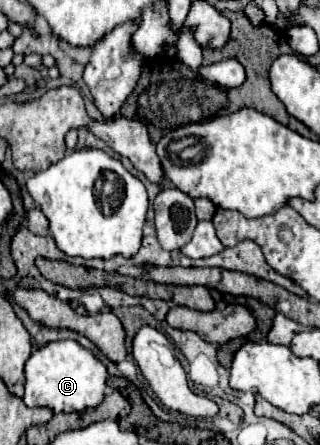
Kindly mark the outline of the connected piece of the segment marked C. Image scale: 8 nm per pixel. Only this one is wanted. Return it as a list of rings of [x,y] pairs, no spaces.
[[[74,340],[50,342],[32,352],[26,362],[26,394],[24,404],[46,406],[52,412],[82,412],[86,408],[96,408],[104,400],[106,390],[106,366],[86,348]]]

